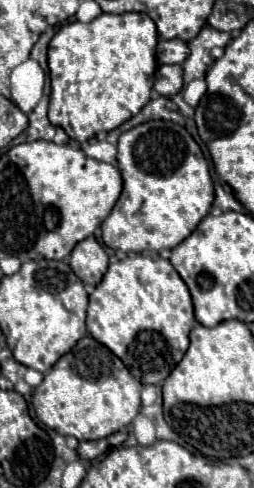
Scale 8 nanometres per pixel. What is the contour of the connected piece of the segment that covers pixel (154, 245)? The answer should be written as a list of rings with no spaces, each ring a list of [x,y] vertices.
[[[152,120],[122,136],[116,134],[116,130],[100,132],[84,142],[82,150],[96,142],[118,142],[118,168],[124,178],[124,190],[110,216],[102,222],[102,240],[108,248],[122,252],[160,252],[174,248],[196,230],[204,216],[208,216],[214,202],[208,162],[184,126]]]

